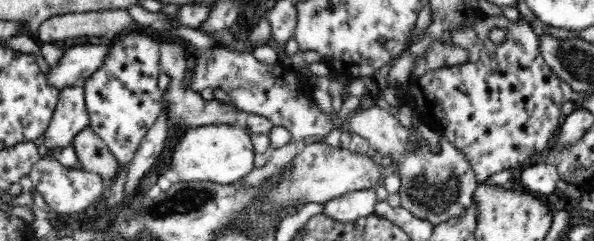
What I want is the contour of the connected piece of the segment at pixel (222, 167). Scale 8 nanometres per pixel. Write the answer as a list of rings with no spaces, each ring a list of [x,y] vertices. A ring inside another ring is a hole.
[[[210,124],[186,128],[174,146],[169,168],[176,173],[179,182],[214,182],[233,184],[246,176],[252,168],[255,156],[249,134],[241,126],[232,124]]]

